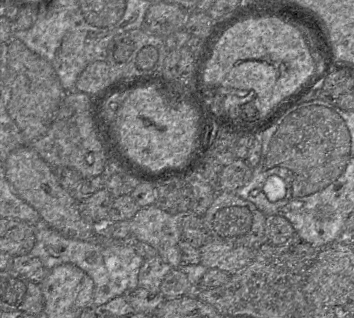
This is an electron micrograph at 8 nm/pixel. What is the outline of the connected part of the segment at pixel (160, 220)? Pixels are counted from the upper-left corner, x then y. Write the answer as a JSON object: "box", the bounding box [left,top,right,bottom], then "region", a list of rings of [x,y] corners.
{"box":[131,204,182,268],"region":[[[153,204],[139,208],[131,221],[131,239],[153,246],[163,261],[179,268],[182,259],[179,243],[182,240],[181,216],[175,216]]]}

